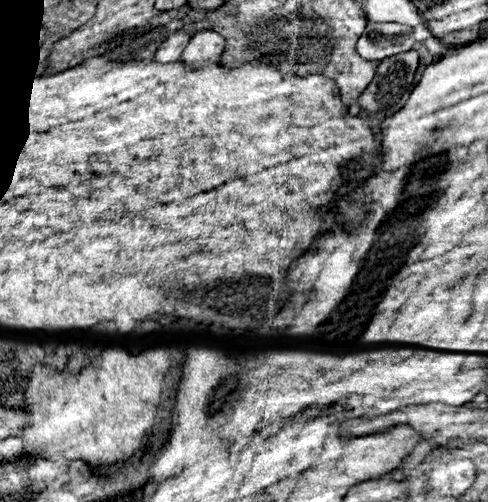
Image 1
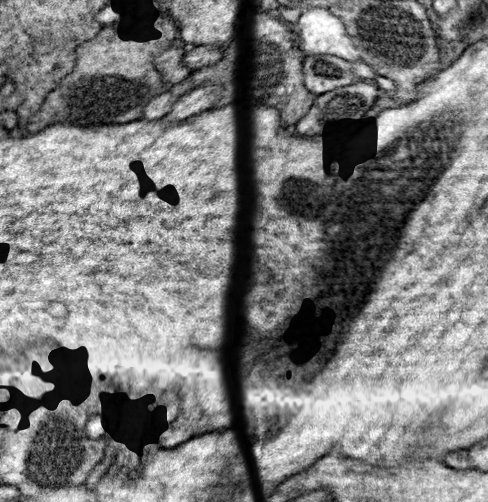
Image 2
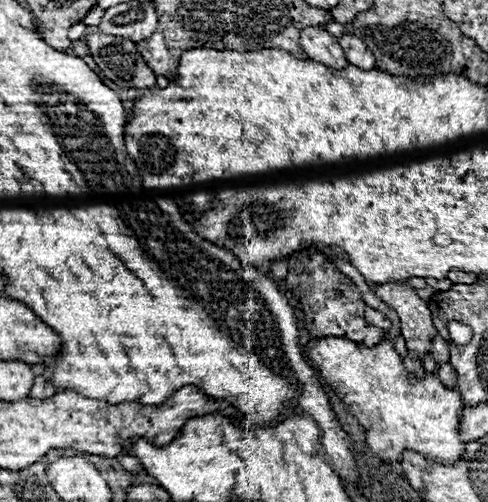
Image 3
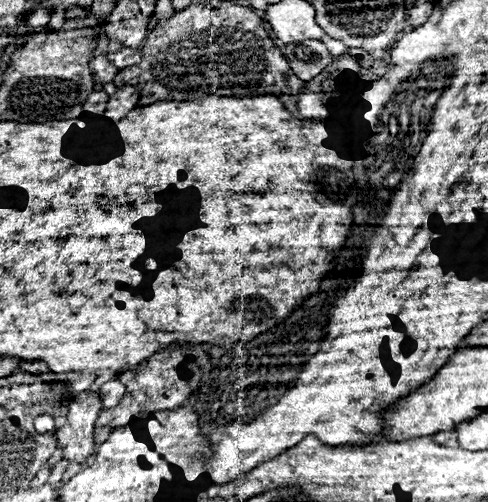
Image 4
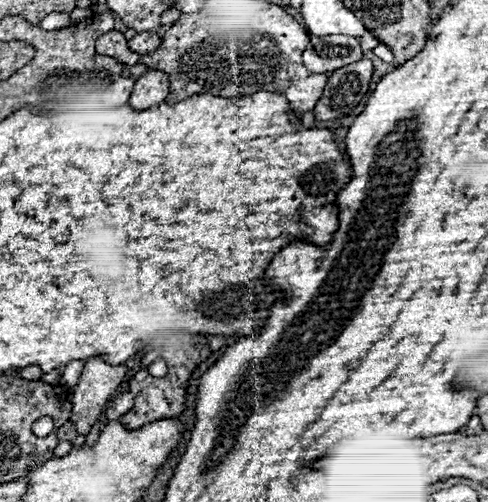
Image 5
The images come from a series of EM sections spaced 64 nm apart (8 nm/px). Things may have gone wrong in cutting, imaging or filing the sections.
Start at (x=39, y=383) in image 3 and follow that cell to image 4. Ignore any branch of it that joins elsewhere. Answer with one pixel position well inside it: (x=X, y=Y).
(x=449, y=439)

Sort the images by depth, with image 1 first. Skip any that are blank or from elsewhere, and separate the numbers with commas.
1, 5, 3, 2, 4

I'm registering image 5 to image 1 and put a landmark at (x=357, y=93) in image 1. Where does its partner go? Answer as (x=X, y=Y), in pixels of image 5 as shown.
(x=308, y=106)

